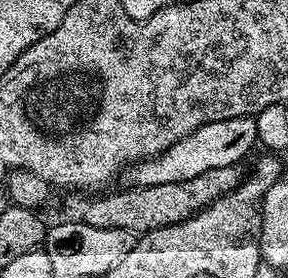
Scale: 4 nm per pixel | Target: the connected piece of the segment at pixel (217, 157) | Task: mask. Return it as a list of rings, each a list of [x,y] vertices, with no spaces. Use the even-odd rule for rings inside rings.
[[[250,115],[245,117],[229,117],[225,121],[213,121],[209,125],[201,125],[189,137],[177,141],[153,159],[144,159],[129,171],[132,184],[148,187],[149,185],[169,185],[173,181],[189,181],[193,177],[201,177],[201,173],[209,173],[209,169],[225,169],[242,164],[242,159],[259,143],[259,124]]]

